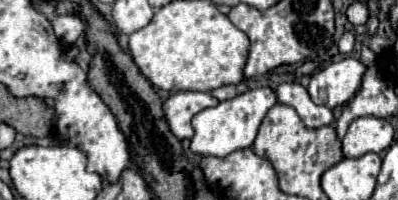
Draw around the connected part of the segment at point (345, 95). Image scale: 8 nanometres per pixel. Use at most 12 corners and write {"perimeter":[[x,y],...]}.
{"perimeter":[[345,57],[311,77],[309,95],[329,109],[361,87],[365,65]]}

